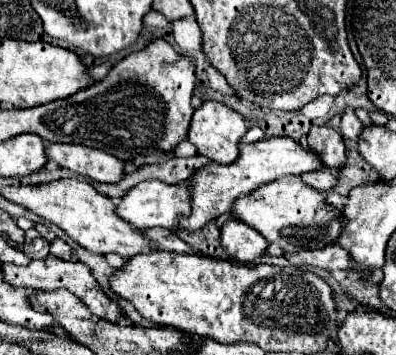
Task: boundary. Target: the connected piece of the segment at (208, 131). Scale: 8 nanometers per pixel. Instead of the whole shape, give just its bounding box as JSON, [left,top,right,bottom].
[187,101,247,165]

